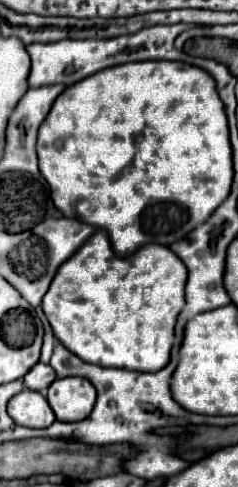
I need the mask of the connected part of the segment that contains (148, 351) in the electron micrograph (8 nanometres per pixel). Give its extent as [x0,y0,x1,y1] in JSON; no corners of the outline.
[43,230,187,372]

